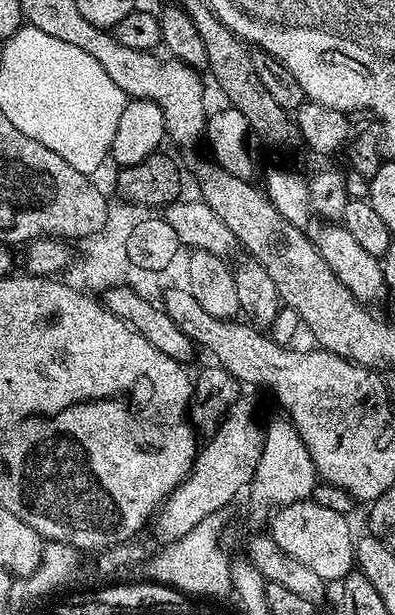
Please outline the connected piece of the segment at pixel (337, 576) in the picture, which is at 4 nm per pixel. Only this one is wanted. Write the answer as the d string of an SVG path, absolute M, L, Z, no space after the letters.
M311 501L289 503L287 507L277 508L273 512L268 534L276 541L276 545L280 545L280 549L284 549L284 553L296 557L296 561L300 561L300 565L305 565L307 569L314 570L316 577L341 581L356 567L356 535L350 532L348 520L345 514Z

